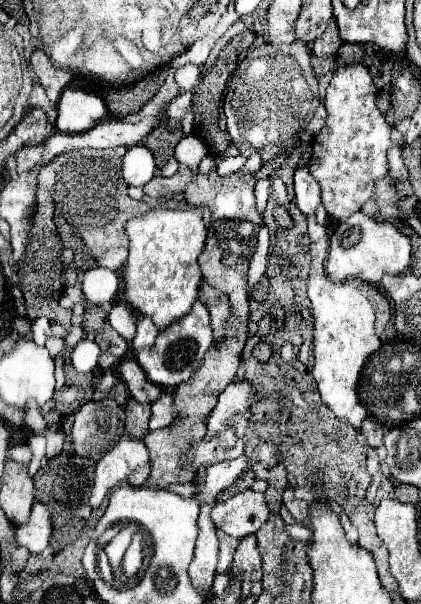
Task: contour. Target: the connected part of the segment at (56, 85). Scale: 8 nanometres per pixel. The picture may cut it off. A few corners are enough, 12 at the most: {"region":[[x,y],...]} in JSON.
{"region":[[43,50],[31,54],[31,68],[57,104],[73,72],[57,68]]}

